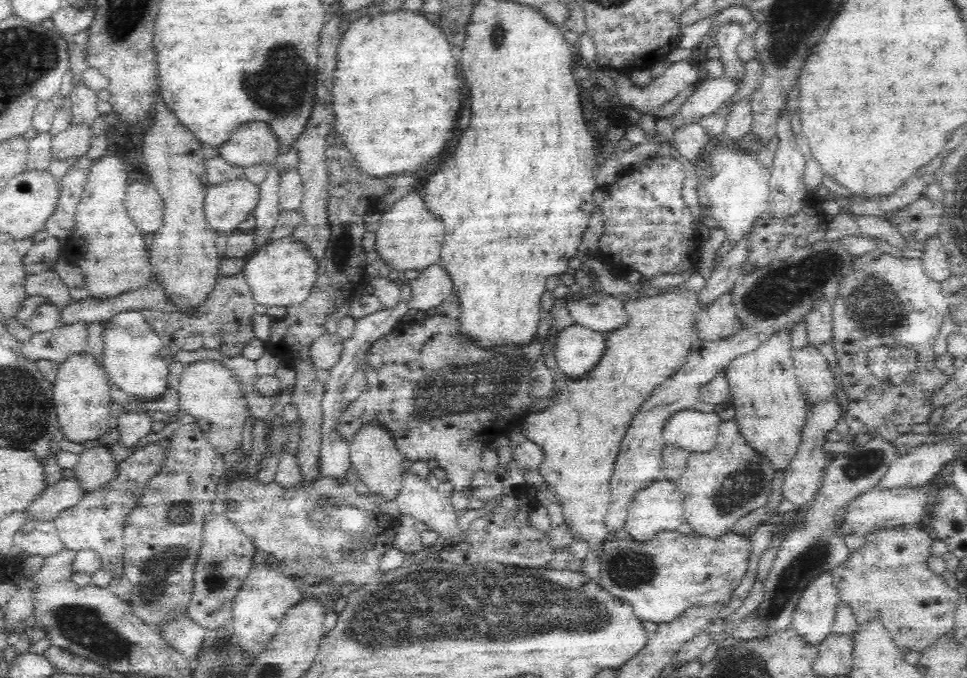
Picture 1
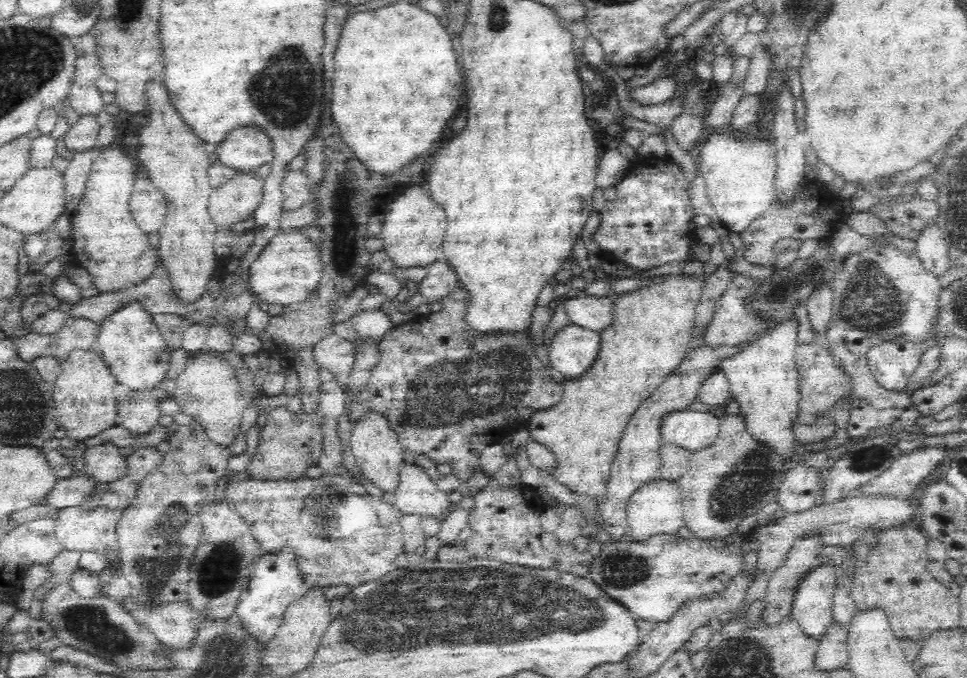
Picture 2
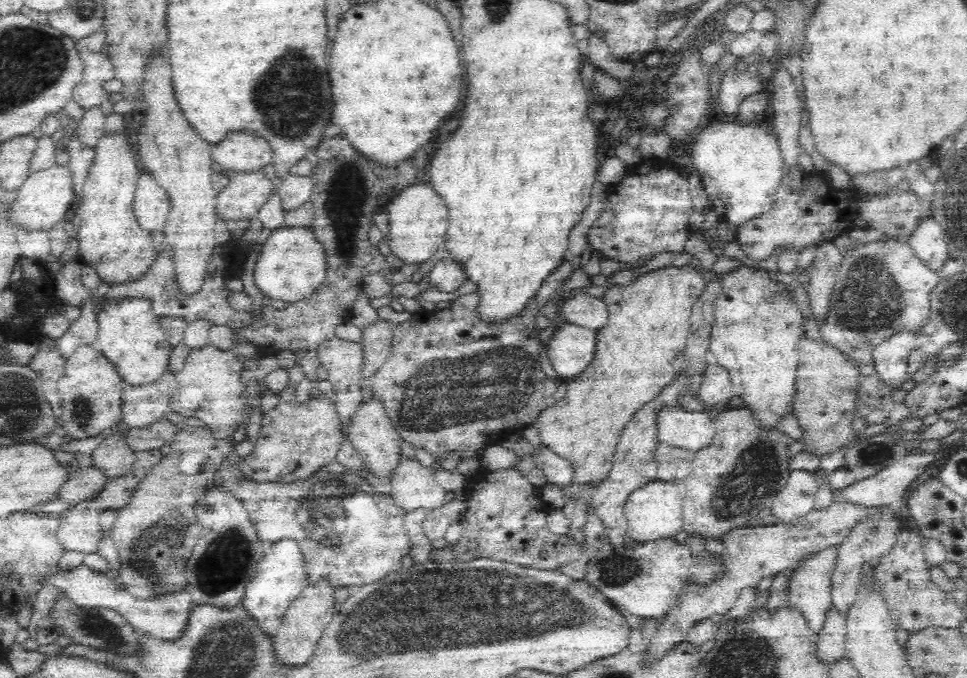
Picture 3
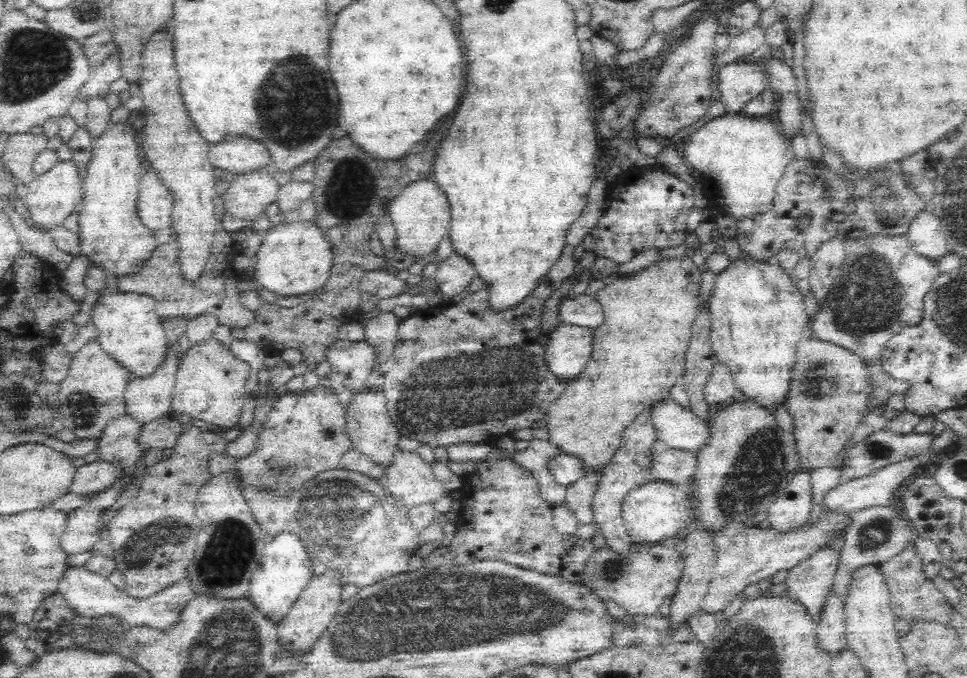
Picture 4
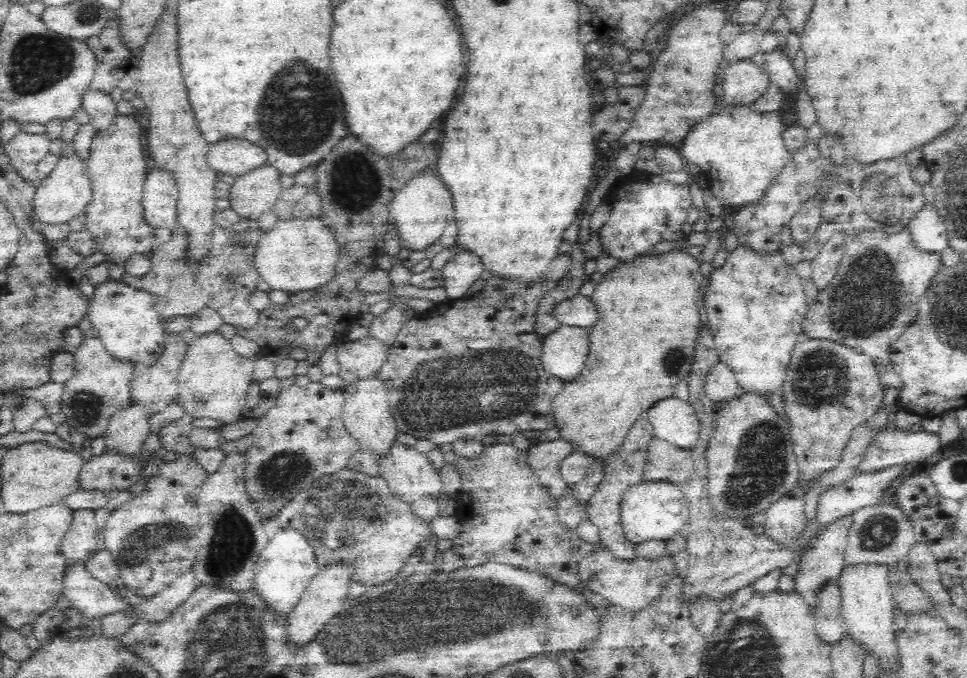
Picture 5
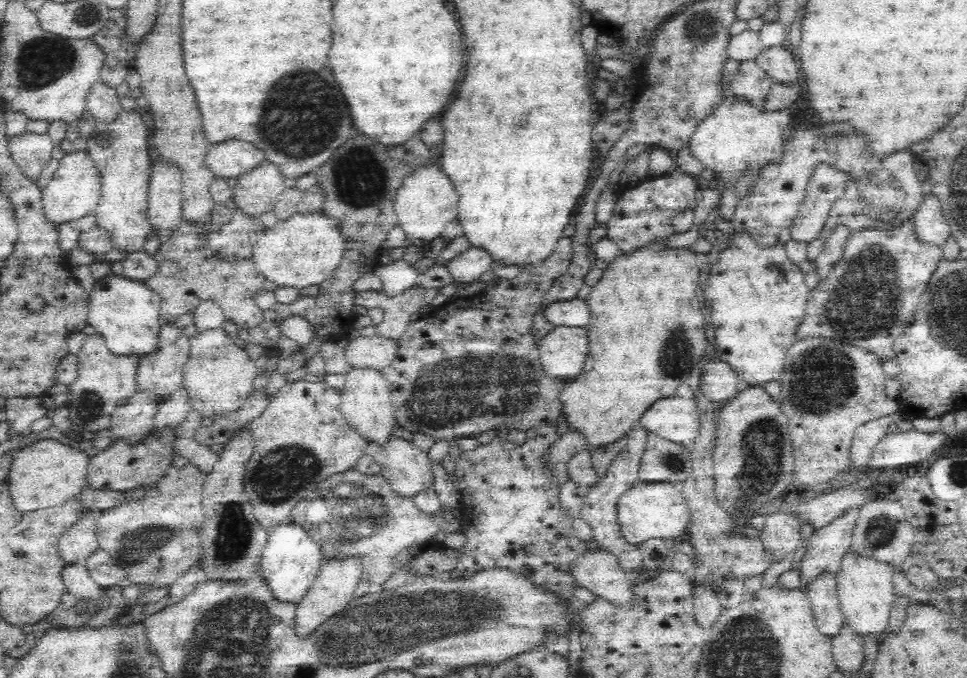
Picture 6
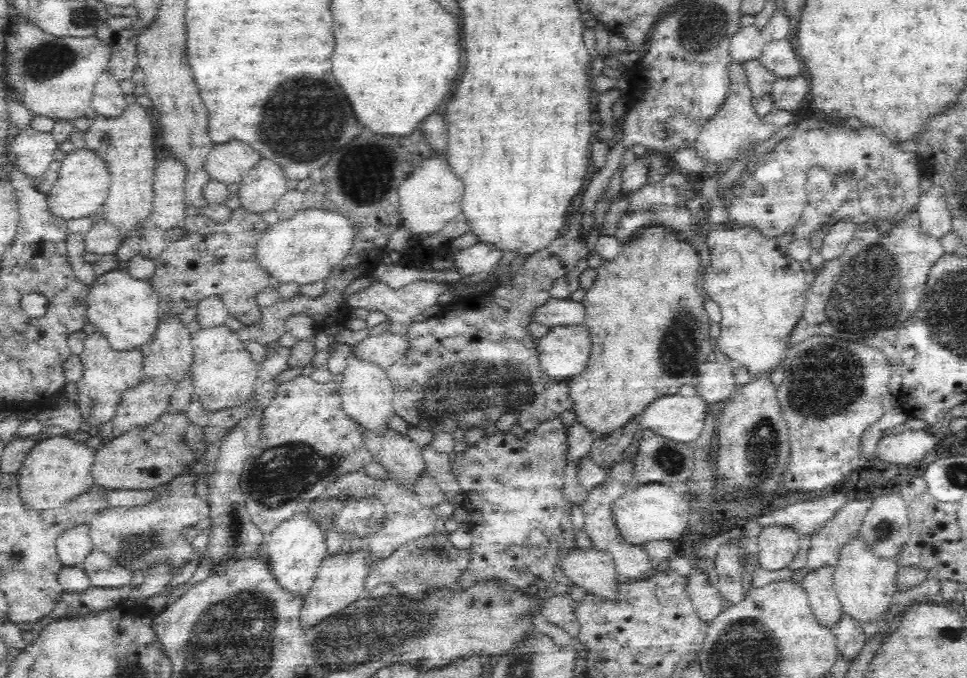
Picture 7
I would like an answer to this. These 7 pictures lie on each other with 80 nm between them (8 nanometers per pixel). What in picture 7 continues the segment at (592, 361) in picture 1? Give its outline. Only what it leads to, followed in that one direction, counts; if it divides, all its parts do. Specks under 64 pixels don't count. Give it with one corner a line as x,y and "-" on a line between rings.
578,326
550,327
537,341
538,368
553,381
569,380
580,374
591,353
588,329

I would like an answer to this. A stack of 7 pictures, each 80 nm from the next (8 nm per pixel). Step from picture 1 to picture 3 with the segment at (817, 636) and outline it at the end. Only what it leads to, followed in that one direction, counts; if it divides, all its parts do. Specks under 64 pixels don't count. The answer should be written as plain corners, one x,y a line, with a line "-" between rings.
830,547
814,553
814,556
808,558
804,566
797,569
797,572
791,577
790,588
788,588
788,607
799,610
801,617
805,620
805,626
809,628
809,632
816,635
822,632
826,616
832,608
831,586
837,562
837,550
838,547

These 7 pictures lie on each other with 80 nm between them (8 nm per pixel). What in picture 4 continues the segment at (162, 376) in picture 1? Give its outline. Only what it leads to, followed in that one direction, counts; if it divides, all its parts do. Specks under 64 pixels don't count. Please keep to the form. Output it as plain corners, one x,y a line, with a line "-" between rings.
102,289
98,292
91,319
98,329
98,336
94,339
98,346
126,369
132,379
152,376
166,360
170,342
161,323
163,318
156,314
155,300
152,297

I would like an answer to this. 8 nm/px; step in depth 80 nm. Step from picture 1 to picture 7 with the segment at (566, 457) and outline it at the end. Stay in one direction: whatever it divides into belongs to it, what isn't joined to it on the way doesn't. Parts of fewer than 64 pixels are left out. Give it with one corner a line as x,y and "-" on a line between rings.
662,225
652,226
648,230
644,230
644,234
640,239
632,242
630,245
622,246
620,254
610,262
604,262
596,268
596,278
592,286
586,290
582,303
586,309
586,318
583,325
588,329
591,342
591,353
589,354
585,369
575,377
567,380
569,400
571,400
571,409
574,412
574,422
580,426
584,426
590,435
604,439
610,437
616,430
621,430
628,425
628,422
638,419
641,412
648,408
651,402
657,398
674,395
679,392
679,388
684,384
690,384
690,378
694,376
701,364
707,361
710,354
711,341
714,336
714,326
707,312
704,309
704,299
706,298
702,291
698,294
696,281
700,276
702,265
698,252
688,242
683,242
681,238
677,238
674,233
668,232

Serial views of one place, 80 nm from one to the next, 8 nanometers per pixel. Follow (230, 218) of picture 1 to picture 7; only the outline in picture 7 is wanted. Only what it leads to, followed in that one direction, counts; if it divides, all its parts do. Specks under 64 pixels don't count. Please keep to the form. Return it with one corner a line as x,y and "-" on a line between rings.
270,159
260,162
241,176
237,197
241,207
252,214
262,214
275,208
280,197
288,191
282,167

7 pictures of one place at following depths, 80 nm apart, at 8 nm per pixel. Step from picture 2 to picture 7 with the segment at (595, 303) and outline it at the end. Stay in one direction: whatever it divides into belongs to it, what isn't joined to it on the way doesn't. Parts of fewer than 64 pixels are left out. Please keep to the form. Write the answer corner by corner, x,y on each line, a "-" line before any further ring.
549,298
543,306
534,312
533,320
549,327
578,326
586,318
584,303
571,299
552,300

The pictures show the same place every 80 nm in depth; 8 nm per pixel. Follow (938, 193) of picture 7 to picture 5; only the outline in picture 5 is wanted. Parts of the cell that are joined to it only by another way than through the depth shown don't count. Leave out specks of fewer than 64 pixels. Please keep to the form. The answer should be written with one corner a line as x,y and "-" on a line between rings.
927,203
908,223
916,249
930,254
940,254
949,248
948,236
943,220
938,216
933,203

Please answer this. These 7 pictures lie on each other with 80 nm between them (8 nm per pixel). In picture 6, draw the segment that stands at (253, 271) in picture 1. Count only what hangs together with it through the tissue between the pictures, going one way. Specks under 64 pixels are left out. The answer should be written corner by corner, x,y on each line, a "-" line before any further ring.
321,212
296,213
264,230
253,248
253,263
265,280
300,290
331,279
343,260
344,249
345,242
335,221
328,220

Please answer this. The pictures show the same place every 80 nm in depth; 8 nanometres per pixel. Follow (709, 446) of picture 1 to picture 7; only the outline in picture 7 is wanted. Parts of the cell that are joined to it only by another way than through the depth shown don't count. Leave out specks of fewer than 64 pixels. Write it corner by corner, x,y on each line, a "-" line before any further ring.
676,393
657,398
638,417
639,430
652,430
671,442
690,446
709,419
706,404
698,393
689,397

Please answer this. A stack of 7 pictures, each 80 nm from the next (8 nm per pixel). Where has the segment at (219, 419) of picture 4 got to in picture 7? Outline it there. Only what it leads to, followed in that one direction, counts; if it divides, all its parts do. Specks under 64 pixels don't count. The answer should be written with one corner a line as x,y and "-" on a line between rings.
224,324
202,328
191,334
191,339
193,359
188,375
193,386
193,396
200,402
200,408
212,414
240,406
248,400
258,382
256,373
260,364
251,359
250,353
244,349
243,342
237,339
235,333

